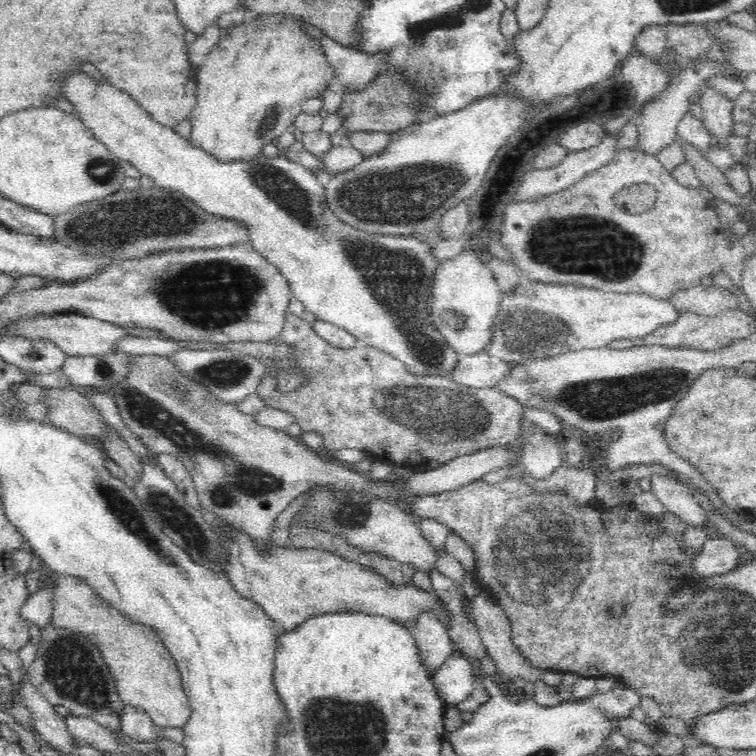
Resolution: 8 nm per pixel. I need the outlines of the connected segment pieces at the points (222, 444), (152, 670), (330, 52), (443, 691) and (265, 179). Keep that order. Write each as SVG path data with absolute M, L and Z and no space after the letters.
M155 354L134 355L128 364L126 379L120 379L111 391L122 421L140 439L140 442L152 453L177 457L186 465L193 480L199 501L206 509L216 513L221 521L228 523L232 529L247 534L258 548L268 548L273 542L270 534L274 522L280 513L302 492L314 489L314 486L333 486L348 492L363 492L368 498L379 498L386 502L400 503L402 498L422 496L456 490L465 484L480 480L492 470L500 470L504 466L519 466L522 457L522 446L519 444L500 445L474 454L462 456L436 469L419 469L406 479L388 479L376 482L362 472L356 472L350 466L338 462L324 462L315 452L304 446L300 440L290 437L286 429L265 428L256 423L255 416L246 415L238 410L238 404L222 403L200 383L184 377L177 370L171 357Z
M55 574L43 580L47 584L53 584L53 613L51 624L56 628L71 630L79 635L86 636L86 640L92 640L102 654L111 673L116 679L116 688L125 706L139 708L150 715L156 726L162 729L170 727L182 728L190 718L191 708L188 697L182 686L181 672L170 655L156 631L148 625L135 623L124 613L114 608L110 603L100 598L89 584L75 576Z
M305 22L300 27L322 45L322 51L333 68L336 80L340 80L343 92L366 88L376 73L384 68L385 54L364 54L344 47L310 23Z
M458 650L432 674L438 696L448 704L460 704L470 698L474 690L476 663L466 659Z
M76 70L70 72L60 86L60 92L75 106L82 123L94 138L105 144L123 163L150 176L157 187L181 192L210 214L244 223L250 229L252 248L278 267L290 285L291 295L316 319L339 326L353 334L359 343L402 361L411 374L450 378L460 356L434 327L428 311L434 274L441 264L432 253L432 244L415 235L374 234L344 223L332 209L328 210L322 179L286 156L271 158L261 155L234 162L223 162L210 156L191 144L189 138L176 134L174 126L158 124L125 90L112 86L103 78L103 83L96 83L92 77Z

